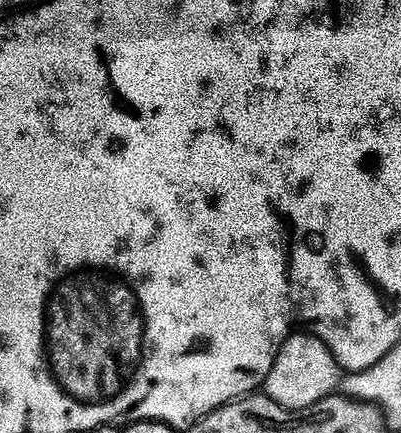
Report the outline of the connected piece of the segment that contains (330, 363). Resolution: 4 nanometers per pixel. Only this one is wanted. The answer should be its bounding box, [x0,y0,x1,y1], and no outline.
[263,333,340,411]

